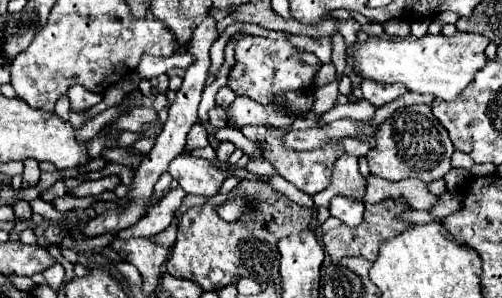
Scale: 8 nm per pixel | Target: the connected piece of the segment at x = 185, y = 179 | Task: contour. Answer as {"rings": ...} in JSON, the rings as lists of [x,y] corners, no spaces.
{"rings":[[[179,154],[169,164],[169,174],[181,184],[187,194],[197,196],[215,196],[225,180],[223,172],[209,160],[193,158],[187,154]]]}

